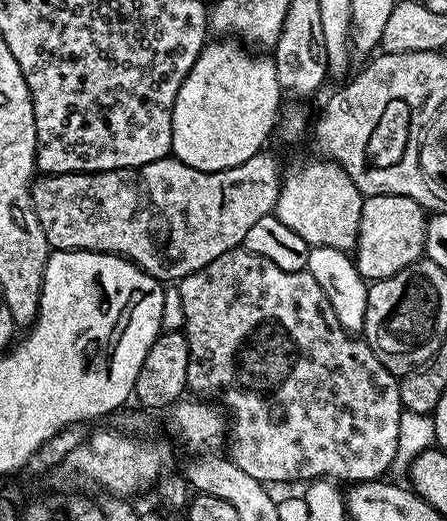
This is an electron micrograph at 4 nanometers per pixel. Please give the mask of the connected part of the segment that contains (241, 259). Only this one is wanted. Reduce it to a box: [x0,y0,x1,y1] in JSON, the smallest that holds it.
[179,247,402,483]

